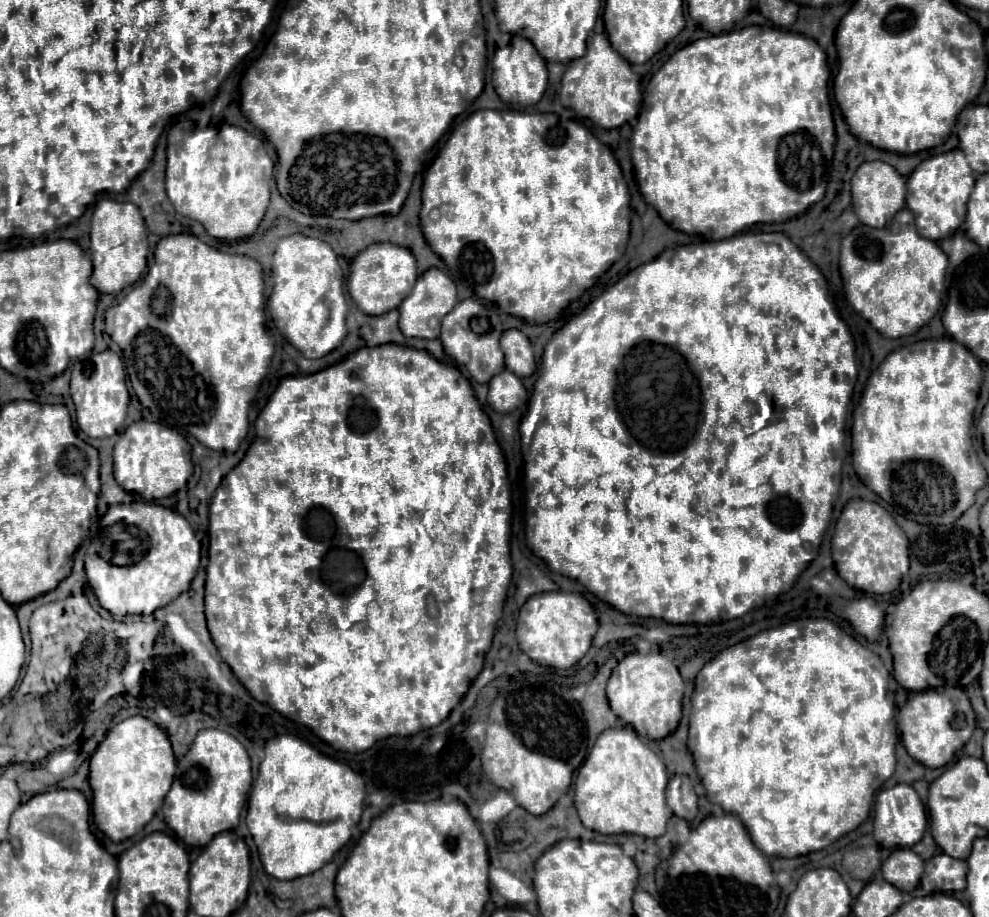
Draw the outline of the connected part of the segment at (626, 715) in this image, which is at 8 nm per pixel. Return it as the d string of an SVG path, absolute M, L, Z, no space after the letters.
M660 652L628 654L618 666L612 670L612 676L606 686L610 708L618 718L632 724L638 736L660 740L672 734L682 718L682 696L684 682L678 668Z

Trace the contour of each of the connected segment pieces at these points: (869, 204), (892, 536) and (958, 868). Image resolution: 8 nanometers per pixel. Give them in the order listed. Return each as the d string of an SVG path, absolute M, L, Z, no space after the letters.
M864 162L852 178L852 208L862 224L872 228L884 228L894 214L904 208L906 202L906 178L900 176L886 162Z
M856 498L846 504L836 522L832 560L840 578L844 578L852 588L866 594L886 594L896 590L902 576L908 572L908 538L886 508Z
M938 854L926 862L922 888L926 892L956 892L966 886L968 864L964 860Z

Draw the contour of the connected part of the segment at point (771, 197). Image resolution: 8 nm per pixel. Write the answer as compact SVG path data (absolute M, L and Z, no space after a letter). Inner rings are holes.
M746 26L741 30L724 32L718 36L708 36L692 42L678 50L650 80L638 114L632 142L632 164L636 172L638 188L644 200L658 210L658 214L674 228L684 234L696 234L706 240L724 240L730 238L748 226L758 222L786 222L794 216L800 216L812 204L820 202L826 192L826 172L832 160L832 148L836 142L834 122L829 102L828 82L830 72L824 50L816 40L774 26Z

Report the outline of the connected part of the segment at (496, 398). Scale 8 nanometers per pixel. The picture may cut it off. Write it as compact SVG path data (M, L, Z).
M502 370L498 376L494 376L494 380L490 380L488 404L496 412L512 412L526 400L528 400L526 388L522 386L522 380L514 376L514 372Z

